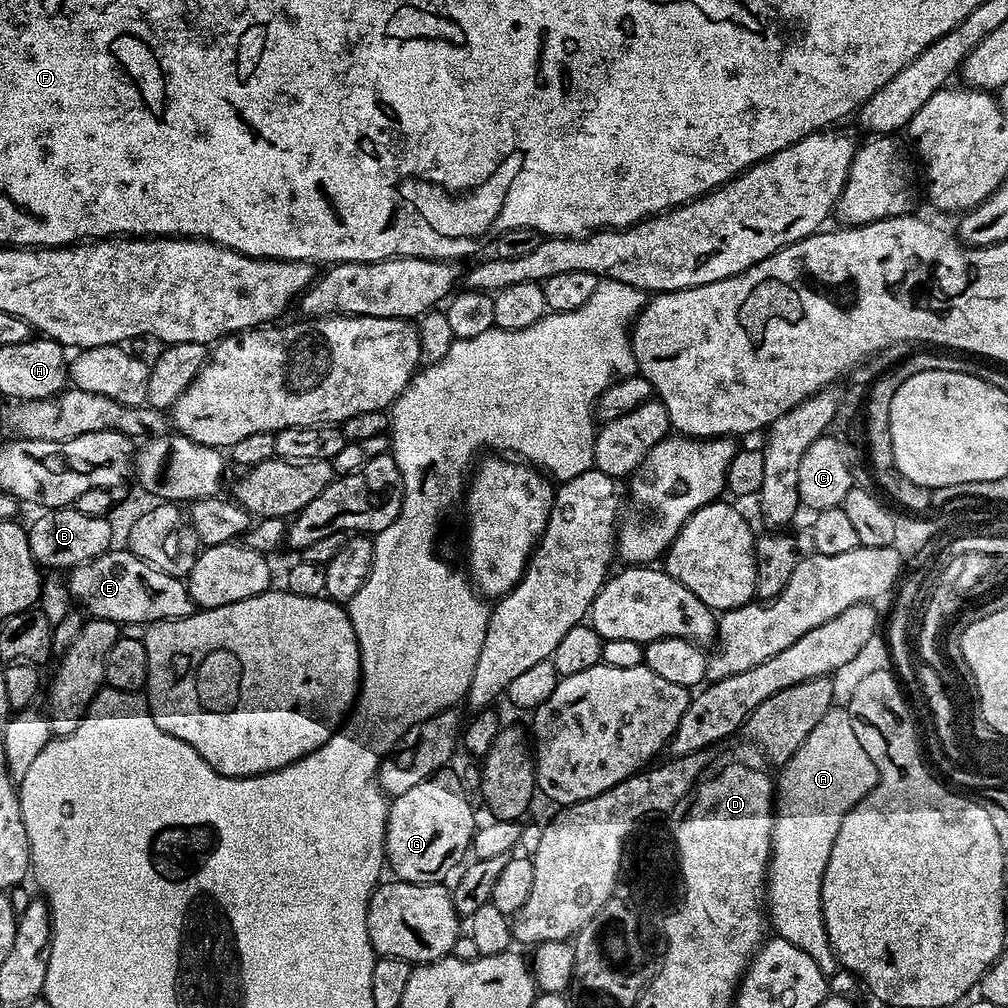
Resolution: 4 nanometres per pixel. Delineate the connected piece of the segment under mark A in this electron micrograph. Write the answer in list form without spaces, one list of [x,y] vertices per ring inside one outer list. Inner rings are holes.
[[[832,707],[824,715],[822,722],[818,722],[818,726],[810,730],[806,742],[798,746],[798,750],[779,772],[778,803],[774,808],[775,819],[772,822],[772,854],[766,877],[766,912],[770,917],[770,928],[775,935],[786,938],[786,942],[794,942],[798,950],[806,950],[806,954],[810,954],[814,962],[818,962],[824,973],[832,974],[832,971],[837,971],[838,961],[828,942],[822,918],[822,878],[842,818],[846,818],[848,811],[871,788],[877,787],[876,768],[855,738],[847,711],[843,707]]]

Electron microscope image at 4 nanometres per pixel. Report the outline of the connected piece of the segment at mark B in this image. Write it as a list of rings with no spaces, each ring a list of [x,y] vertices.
[[[74,506],[53,508],[39,513],[41,516],[27,529],[30,554],[41,569],[64,568],[71,570],[79,564],[97,560],[113,547],[112,524],[108,516],[82,514]]]

